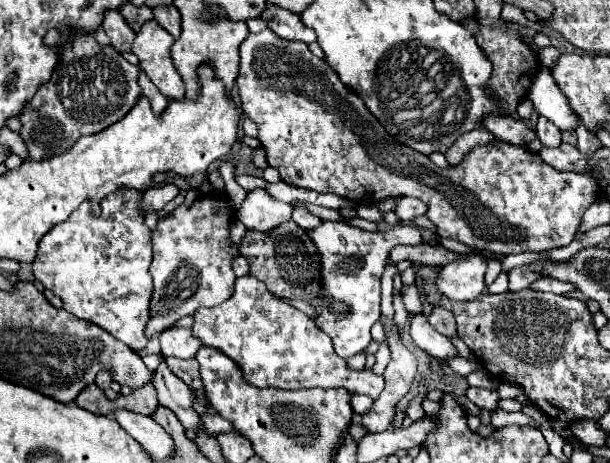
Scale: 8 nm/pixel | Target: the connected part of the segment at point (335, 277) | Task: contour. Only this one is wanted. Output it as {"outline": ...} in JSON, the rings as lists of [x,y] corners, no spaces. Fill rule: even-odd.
{"outline":[[[321,222],[307,230],[307,236],[321,256],[321,290],[311,300],[317,316],[313,322],[333,340],[335,354],[347,360],[365,352],[371,342],[371,326],[381,318],[381,274],[391,248],[397,244],[421,244],[421,234],[413,224],[399,224],[387,232],[365,232],[341,222]],[[331,302],[343,302],[347,314],[333,312]]]}

